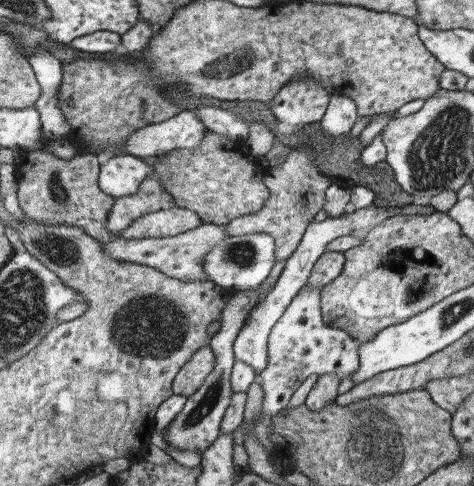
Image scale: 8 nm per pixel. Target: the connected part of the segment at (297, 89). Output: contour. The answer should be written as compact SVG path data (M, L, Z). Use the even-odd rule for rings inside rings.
M303 78L287 82L266 105L275 116L278 131L291 135L303 124L321 120L330 95L321 84Z

